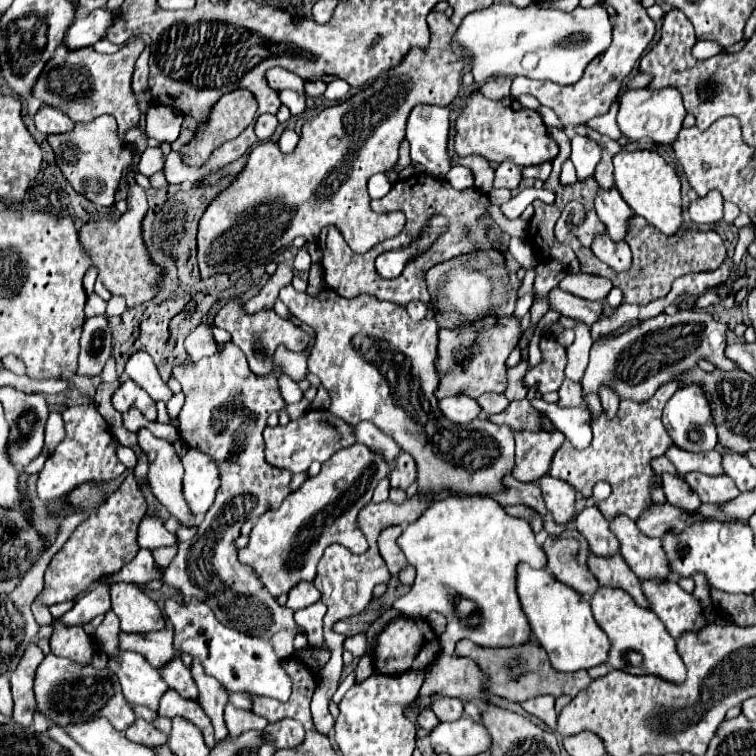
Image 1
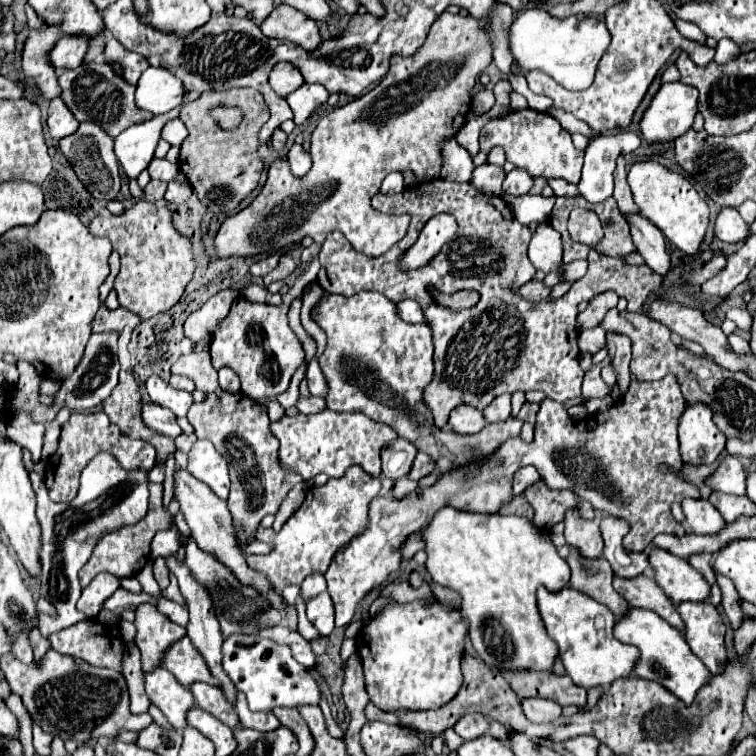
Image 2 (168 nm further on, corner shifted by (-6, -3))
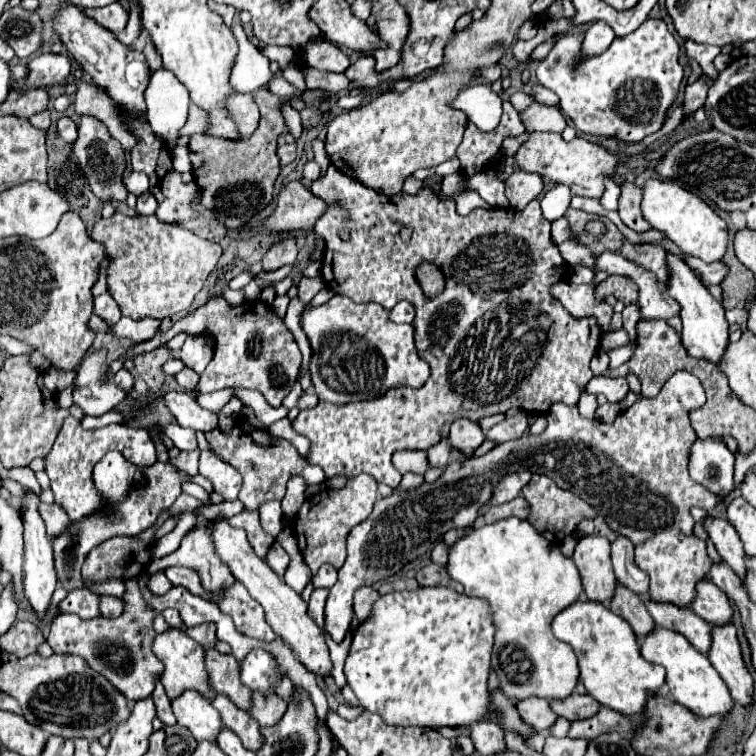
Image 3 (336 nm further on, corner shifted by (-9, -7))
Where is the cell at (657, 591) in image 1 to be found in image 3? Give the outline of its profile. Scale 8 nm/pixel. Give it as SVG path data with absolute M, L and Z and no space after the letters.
M733 624L713 626L713 644L707 654L719 676L729 686L733 700L745 708L753 706L753 676L747 670Z

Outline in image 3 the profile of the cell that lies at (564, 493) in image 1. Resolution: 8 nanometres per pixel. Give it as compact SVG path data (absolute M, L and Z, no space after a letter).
M583 536L573 554L573 562L581 570L587 598L599 604L607 604L613 598L617 584L609 548L611 544L603 536Z

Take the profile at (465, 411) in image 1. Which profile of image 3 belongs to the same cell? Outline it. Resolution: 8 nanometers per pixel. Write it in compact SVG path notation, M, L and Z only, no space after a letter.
M461 418L451 424L451 432L449 432L451 448L455 448L463 458L471 458L473 452L483 444L483 440L485 436L477 422Z

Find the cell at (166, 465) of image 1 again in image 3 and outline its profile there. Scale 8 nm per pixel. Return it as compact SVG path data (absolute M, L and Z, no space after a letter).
M227 520L223 522L215 522L215 528L209 532L211 540L215 544L217 554L221 556L221 560L231 568L233 576L249 590L249 594L263 606L265 610L265 618L267 624L273 628L273 632L285 640L291 650L295 652L297 660L305 664L305 668L317 676L329 676L331 674L331 658L329 658L329 648L325 644L323 638L323 630L309 618L307 614L307 604L303 602L303 598L291 590L269 566L265 560L261 560L255 552L253 546L249 544L245 530L237 530L233 526L229 526Z

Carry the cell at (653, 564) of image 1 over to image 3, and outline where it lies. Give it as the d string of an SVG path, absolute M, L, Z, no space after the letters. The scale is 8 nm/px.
M703 580L697 584L697 598L693 600L691 610L697 616L701 616L705 622L717 624L717 626L719 622L731 622L731 616L733 616L733 608L727 594L709 580Z

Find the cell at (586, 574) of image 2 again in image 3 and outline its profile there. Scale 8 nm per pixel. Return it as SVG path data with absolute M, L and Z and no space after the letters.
M617 584L615 596L609 602L609 610L627 620L639 638L645 638L647 634L651 634L651 630L657 628L649 610L643 604L643 598L621 584Z

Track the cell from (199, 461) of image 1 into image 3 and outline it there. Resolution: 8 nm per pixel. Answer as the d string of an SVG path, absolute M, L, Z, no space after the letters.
M203 450L199 458L199 474L209 478L225 500L237 500L241 490L241 474L227 462L221 462L215 454Z

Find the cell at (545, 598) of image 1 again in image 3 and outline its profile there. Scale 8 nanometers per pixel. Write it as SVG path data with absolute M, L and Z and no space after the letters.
M575 602L565 612L559 612L553 620L553 634L573 646L579 666L581 682L601 706L607 706L625 716L643 714L647 708L647 694L659 694L665 686L665 670L641 656L637 636L633 628L617 618L609 608L597 602Z

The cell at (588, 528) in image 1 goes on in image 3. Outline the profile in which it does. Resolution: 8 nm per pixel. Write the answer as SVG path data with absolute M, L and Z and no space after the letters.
M619 536L613 544L611 544L611 558L613 558L613 568L615 568L615 576L617 582L621 582L621 586L627 586L629 590L637 592L637 594L647 594L649 590L649 576L639 570L639 566L633 560L633 544L629 538Z

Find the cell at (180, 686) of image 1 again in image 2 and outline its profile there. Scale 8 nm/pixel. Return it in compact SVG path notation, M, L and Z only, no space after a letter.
M194 682L188 688L190 688L190 692L192 692L194 700L196 700L196 706L200 706L202 710L214 714L218 720L222 720L230 728L238 726L238 716L236 716L234 708L222 696L222 690L220 688L210 686L206 682Z

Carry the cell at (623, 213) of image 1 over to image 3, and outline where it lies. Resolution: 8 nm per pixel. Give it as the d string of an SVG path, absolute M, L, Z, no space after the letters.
M667 254L667 266L671 272L669 278L669 294L679 302L681 306L681 320L683 320L683 346L689 352L689 356L699 358L699 360L709 360L713 364L721 364L723 354L729 346L729 324L725 318L725 308L721 306L719 300L715 300L709 290L697 280L693 270L681 262L677 256Z

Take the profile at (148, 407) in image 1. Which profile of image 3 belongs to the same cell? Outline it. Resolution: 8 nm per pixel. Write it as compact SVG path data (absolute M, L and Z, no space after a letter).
M169 424L163 430L165 430L165 434L173 440L173 444L179 450L195 450L197 448L197 438L195 438L195 432L193 430L183 428L179 424Z

